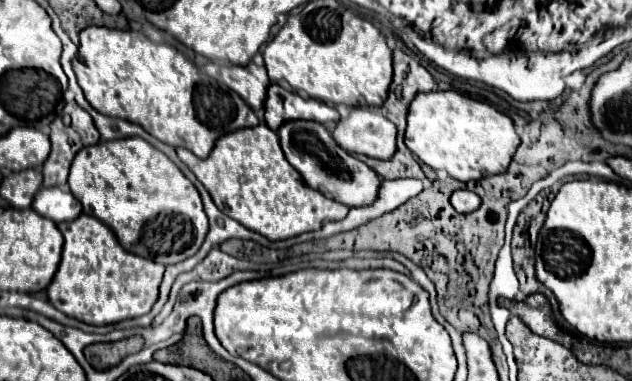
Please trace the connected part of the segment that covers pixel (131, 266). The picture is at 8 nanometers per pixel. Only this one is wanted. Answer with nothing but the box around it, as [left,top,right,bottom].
[46,213,164,325]

